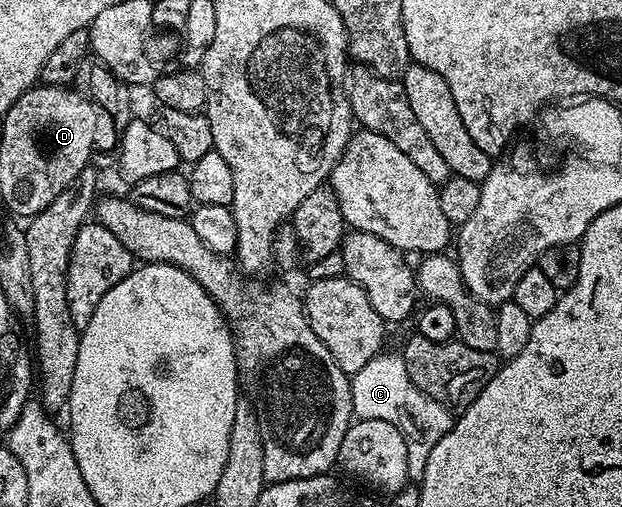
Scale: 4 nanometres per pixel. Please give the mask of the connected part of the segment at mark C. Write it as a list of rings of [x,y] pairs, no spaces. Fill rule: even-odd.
[[[380,351],[350,377],[351,410],[355,420],[380,420],[397,426],[401,438],[405,438],[405,450],[409,454],[409,477],[419,478],[425,470],[425,462],[429,462],[429,454],[433,454],[433,446],[451,431],[453,412],[447,405],[438,404],[417,390],[413,378],[409,378],[409,370],[405,370],[402,355],[398,351],[387,351]]]

